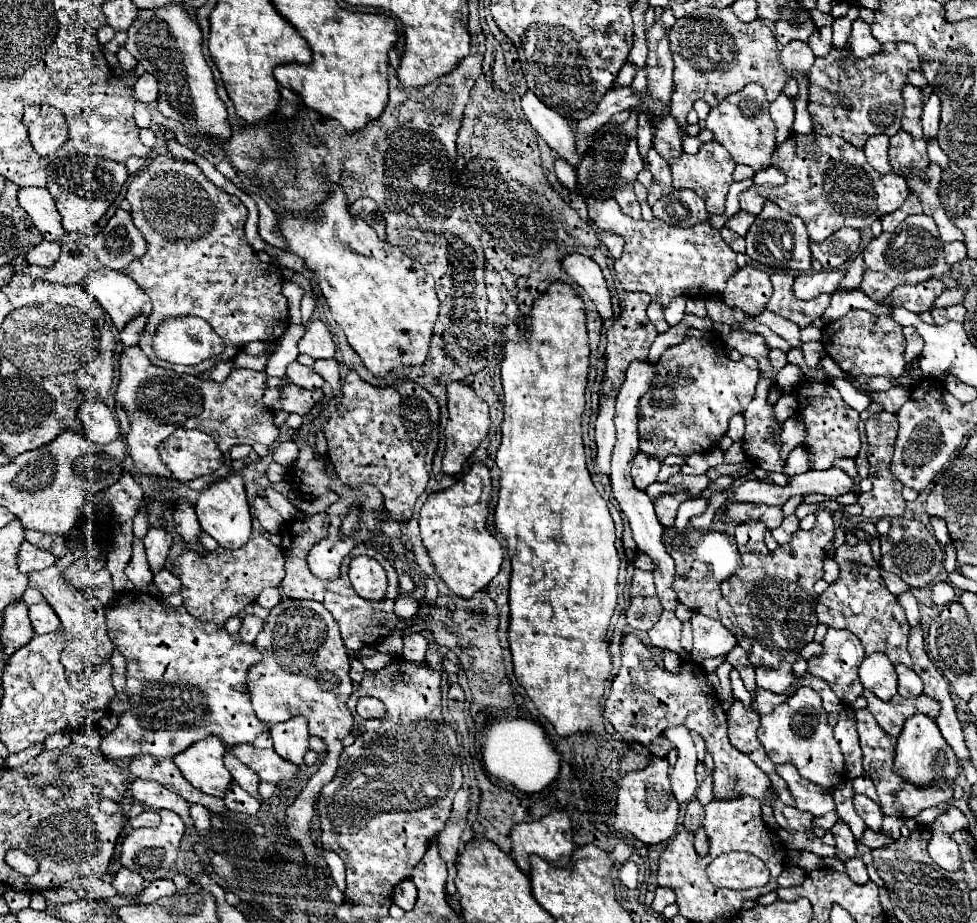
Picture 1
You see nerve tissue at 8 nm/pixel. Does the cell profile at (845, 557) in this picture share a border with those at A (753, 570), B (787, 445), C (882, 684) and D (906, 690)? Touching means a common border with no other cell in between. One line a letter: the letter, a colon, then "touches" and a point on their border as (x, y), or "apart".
A: touches (815, 611)
B: apart
C: touches (885, 654)
D: touches (905, 665)

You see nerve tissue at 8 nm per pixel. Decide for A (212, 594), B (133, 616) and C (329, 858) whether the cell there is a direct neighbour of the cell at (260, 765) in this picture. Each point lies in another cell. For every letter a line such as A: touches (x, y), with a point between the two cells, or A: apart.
A: apart
B: touches (241, 743)
C: apart

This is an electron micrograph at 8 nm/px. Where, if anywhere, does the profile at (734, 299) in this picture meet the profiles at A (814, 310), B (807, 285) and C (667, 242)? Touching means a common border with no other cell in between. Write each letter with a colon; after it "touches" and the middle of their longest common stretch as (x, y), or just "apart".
A: touches (771, 293)
B: apart
C: touches (726, 282)

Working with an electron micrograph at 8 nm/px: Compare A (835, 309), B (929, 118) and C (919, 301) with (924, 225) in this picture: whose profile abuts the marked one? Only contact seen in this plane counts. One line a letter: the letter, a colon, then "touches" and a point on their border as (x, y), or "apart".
A: touches (868, 296)
B: apart
C: touches (915, 283)

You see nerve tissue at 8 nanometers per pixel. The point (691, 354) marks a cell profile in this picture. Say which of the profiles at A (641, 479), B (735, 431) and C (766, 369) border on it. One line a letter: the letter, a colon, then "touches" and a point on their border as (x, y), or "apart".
A: touches (650, 455)
B: touches (730, 420)
C: touches (756, 362)

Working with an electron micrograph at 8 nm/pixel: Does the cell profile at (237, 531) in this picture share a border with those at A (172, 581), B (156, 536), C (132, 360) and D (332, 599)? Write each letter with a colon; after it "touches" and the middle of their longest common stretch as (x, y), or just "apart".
A: apart
B: apart
C: touches (216, 480)
D: apart

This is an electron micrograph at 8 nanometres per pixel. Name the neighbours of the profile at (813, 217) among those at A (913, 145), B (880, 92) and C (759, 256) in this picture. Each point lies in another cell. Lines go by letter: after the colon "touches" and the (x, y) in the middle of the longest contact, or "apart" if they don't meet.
A: touches (898, 174)
B: touches (840, 137)
C: touches (792, 215)

